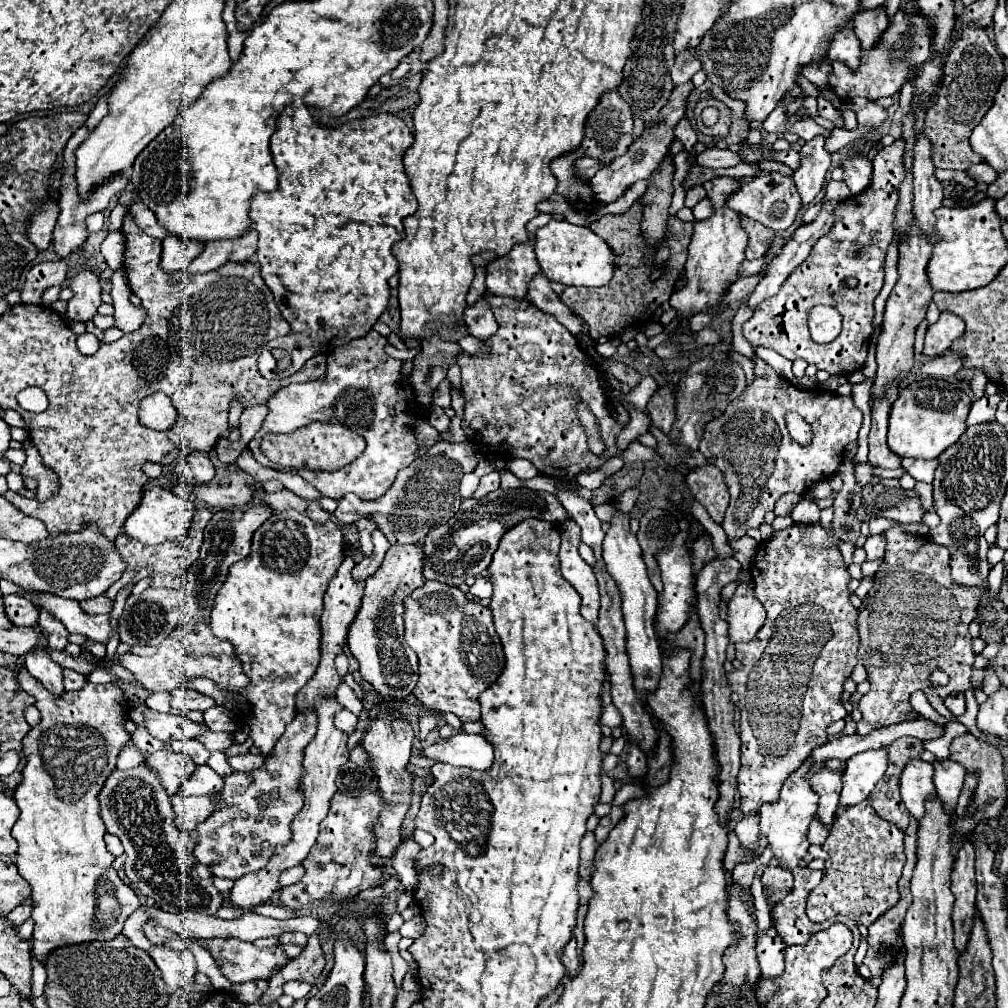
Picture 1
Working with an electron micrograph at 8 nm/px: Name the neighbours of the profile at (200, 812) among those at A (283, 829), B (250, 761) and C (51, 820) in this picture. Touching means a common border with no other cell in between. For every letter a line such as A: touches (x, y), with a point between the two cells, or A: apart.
A: touches (212, 812)
B: apart
C: apart

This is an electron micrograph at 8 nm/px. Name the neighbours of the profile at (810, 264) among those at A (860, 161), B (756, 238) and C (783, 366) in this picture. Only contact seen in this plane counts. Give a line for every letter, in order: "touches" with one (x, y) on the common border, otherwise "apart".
A: touches (868, 184)
B: apart
C: touches (775, 351)

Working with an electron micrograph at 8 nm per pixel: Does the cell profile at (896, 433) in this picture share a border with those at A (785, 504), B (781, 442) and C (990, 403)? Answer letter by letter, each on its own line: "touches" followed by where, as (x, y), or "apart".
A: apart
B: apart
C: touches (968, 413)

